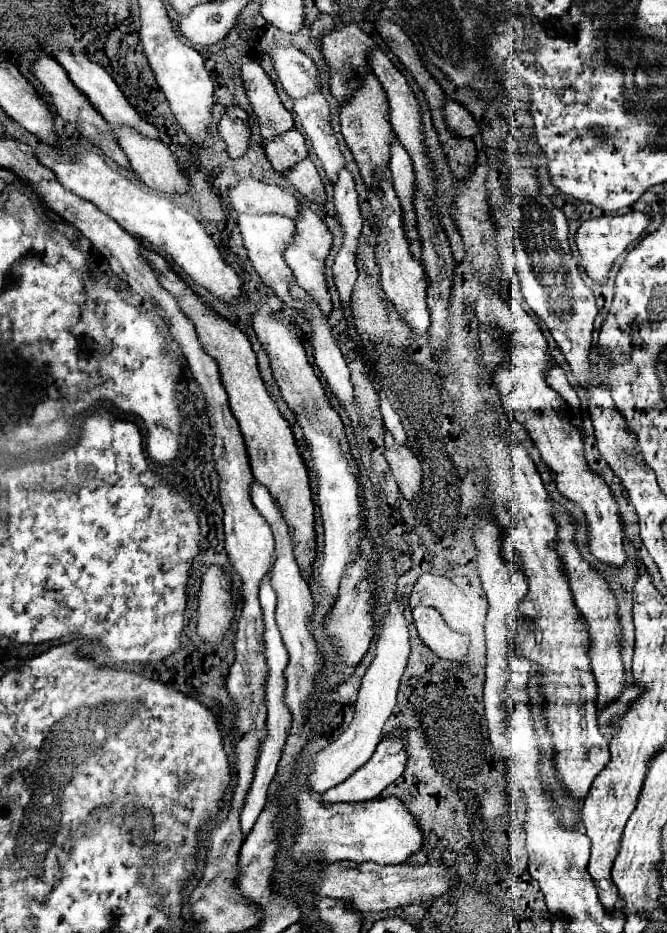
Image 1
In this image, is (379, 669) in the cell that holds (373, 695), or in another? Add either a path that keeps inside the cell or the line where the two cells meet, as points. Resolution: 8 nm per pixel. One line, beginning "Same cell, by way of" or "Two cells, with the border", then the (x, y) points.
Same cell, by way of (378, 682)

